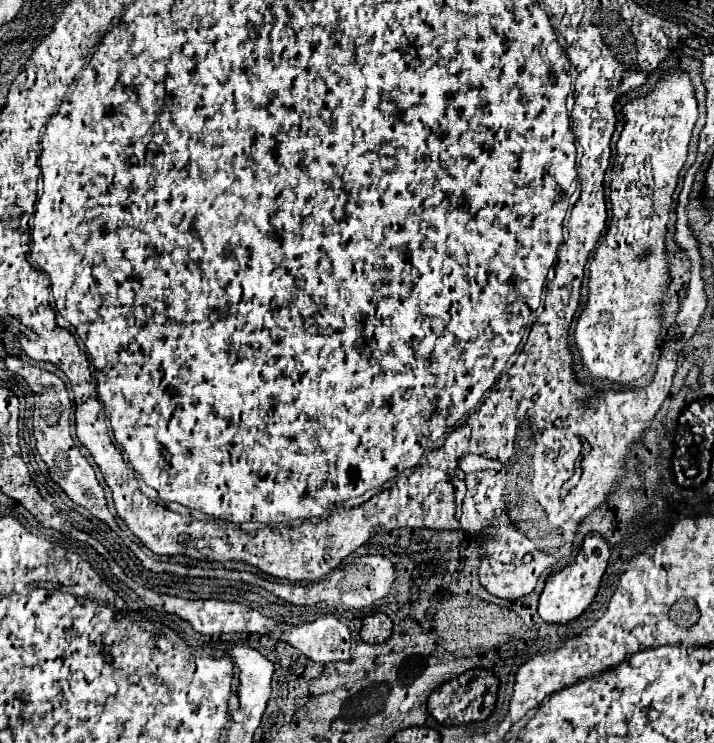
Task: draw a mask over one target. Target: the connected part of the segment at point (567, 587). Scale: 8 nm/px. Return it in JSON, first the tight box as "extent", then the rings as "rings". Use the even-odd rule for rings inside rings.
{"extent":[538,533,610,623],"rings":[[[588,533],[584,537],[582,549],[576,555],[574,563],[562,567],[558,573],[554,573],[546,579],[544,591],[540,595],[538,615],[546,623],[568,623],[568,621],[576,619],[594,601],[600,579],[602,579],[602,575],[606,571],[606,565],[608,565],[608,557],[610,557],[610,547],[608,547],[606,539],[598,533]]]}

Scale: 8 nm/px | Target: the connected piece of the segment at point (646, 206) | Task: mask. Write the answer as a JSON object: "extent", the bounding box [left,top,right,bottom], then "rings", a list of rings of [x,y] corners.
{"extent":[576,71,698,383],"rings":[[[670,71],[652,93],[642,99],[634,99],[622,109],[626,117],[624,131],[618,139],[618,157],[612,170],[612,219],[604,237],[604,245],[598,245],[590,263],[590,295],[588,305],[576,321],[576,345],[582,355],[586,371],[598,379],[614,383],[628,383],[640,379],[652,363],[658,349],[656,337],[660,333],[660,303],[668,279],[668,261],[664,253],[664,235],[670,215],[672,195],[678,183],[678,173],[686,163],[690,135],[698,117],[696,97],[692,83],[684,71]]]}

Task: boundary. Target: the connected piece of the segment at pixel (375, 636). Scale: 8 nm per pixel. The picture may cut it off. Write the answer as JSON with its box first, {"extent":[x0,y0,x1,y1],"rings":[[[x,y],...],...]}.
{"extent":[360,613,392,643],"rings":[[[372,613],[364,617],[362,629],[360,629],[360,639],[364,643],[384,643],[392,635],[392,621],[384,613]]]}

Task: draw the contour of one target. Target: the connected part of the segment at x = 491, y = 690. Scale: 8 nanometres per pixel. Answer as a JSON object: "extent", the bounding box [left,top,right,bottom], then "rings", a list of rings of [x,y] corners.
{"extent":[428,669,498,725],"rings":[[[470,669],[464,675],[446,681],[440,685],[430,697],[428,697],[428,709],[430,715],[444,725],[462,725],[462,723],[474,723],[484,721],[490,717],[498,693],[498,679],[488,669]]]}

